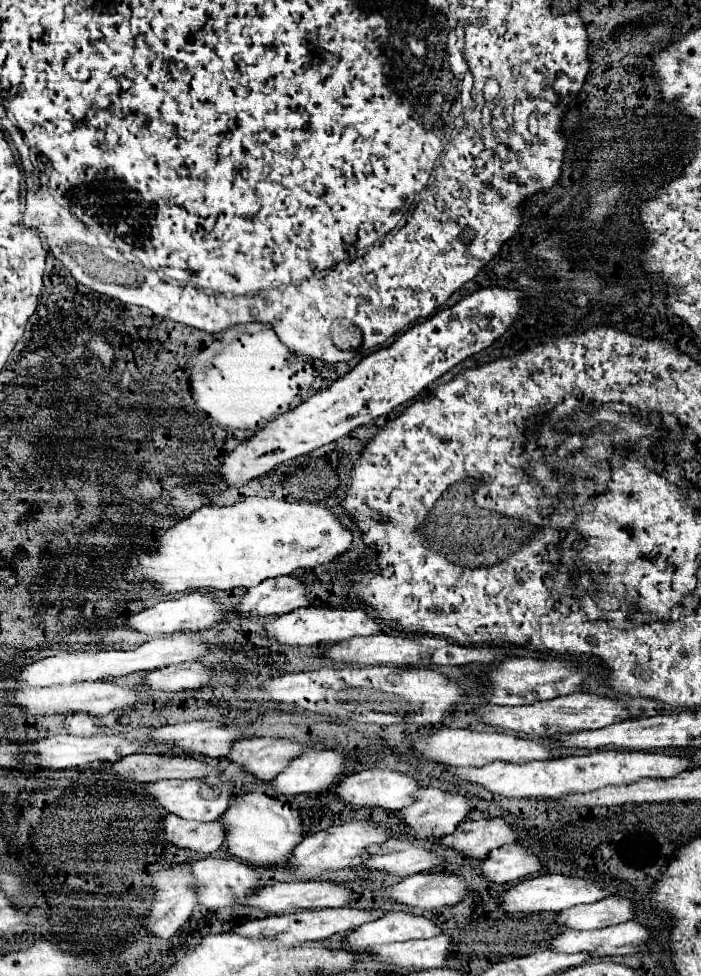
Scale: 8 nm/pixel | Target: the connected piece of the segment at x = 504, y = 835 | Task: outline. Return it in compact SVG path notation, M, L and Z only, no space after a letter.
M482 818L482 820L464 820L458 824L454 834L444 836L438 844L456 848L470 858L486 858L490 850L516 844L518 830L504 818Z

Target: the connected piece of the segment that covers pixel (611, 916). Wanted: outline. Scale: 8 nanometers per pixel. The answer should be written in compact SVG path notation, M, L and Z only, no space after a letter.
M612 894L592 904L578 904L558 912L556 922L572 930L594 930L612 924L622 924L634 918L634 902L626 896Z

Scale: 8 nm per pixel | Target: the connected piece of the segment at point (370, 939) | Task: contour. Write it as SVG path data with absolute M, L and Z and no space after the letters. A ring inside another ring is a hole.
M400 910L400 912L388 912L382 918L368 922L358 930L350 932L346 936L348 942L346 948L362 952L364 948L372 948L378 944L404 942L412 938L432 938L436 934L442 934L438 922L428 920L426 916Z

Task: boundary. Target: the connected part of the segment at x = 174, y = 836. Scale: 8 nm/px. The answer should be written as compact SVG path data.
M166 814L164 836L180 848L212 854L224 842L224 824L220 824L220 820L212 822L180 820L180 816Z

